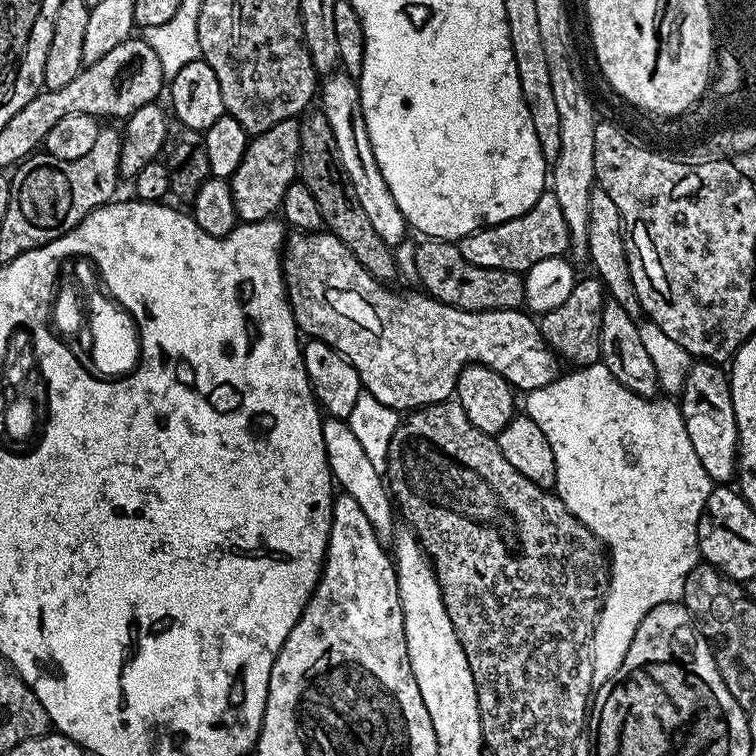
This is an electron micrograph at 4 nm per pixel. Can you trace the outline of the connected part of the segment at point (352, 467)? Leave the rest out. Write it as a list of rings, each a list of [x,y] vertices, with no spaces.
[[[324,420],[322,438],[326,446],[328,469],[332,471],[333,481],[338,485],[339,491],[354,498],[360,509],[366,514],[370,526],[374,526],[374,534],[378,534],[380,543],[388,546],[394,540],[394,527],[392,528],[392,512],[394,516],[394,501],[386,487],[385,477],[366,458],[358,438],[354,438],[354,430],[350,430],[347,420]]]

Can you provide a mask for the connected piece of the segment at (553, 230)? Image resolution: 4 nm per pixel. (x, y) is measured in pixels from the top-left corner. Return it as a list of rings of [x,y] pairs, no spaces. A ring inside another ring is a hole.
[[[545,190],[526,214],[501,224],[478,228],[463,236],[458,247],[462,258],[466,258],[466,262],[474,262],[474,266],[523,274],[530,270],[530,266],[534,266],[534,262],[542,262],[542,258],[564,256],[569,251],[566,218],[562,218],[562,206],[558,206],[558,198],[554,198],[552,191]]]

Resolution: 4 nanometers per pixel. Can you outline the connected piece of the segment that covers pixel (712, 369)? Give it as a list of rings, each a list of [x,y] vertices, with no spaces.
[[[697,359],[691,365],[689,373],[686,374],[684,389],[679,393],[678,403],[680,413],[684,416],[686,434],[690,434],[690,443],[694,446],[694,454],[698,454],[698,462],[702,462],[702,467],[706,474],[714,482],[728,482],[732,475],[738,472],[738,445],[740,443],[741,425],[738,423],[738,404],[732,401],[734,389],[730,383],[730,376],[724,372],[719,363]]]

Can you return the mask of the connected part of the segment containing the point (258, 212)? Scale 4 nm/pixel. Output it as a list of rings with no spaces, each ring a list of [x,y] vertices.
[[[295,119],[278,122],[278,126],[251,137],[238,170],[230,177],[237,217],[245,224],[275,217],[286,190],[297,179],[299,163],[300,125]]]

